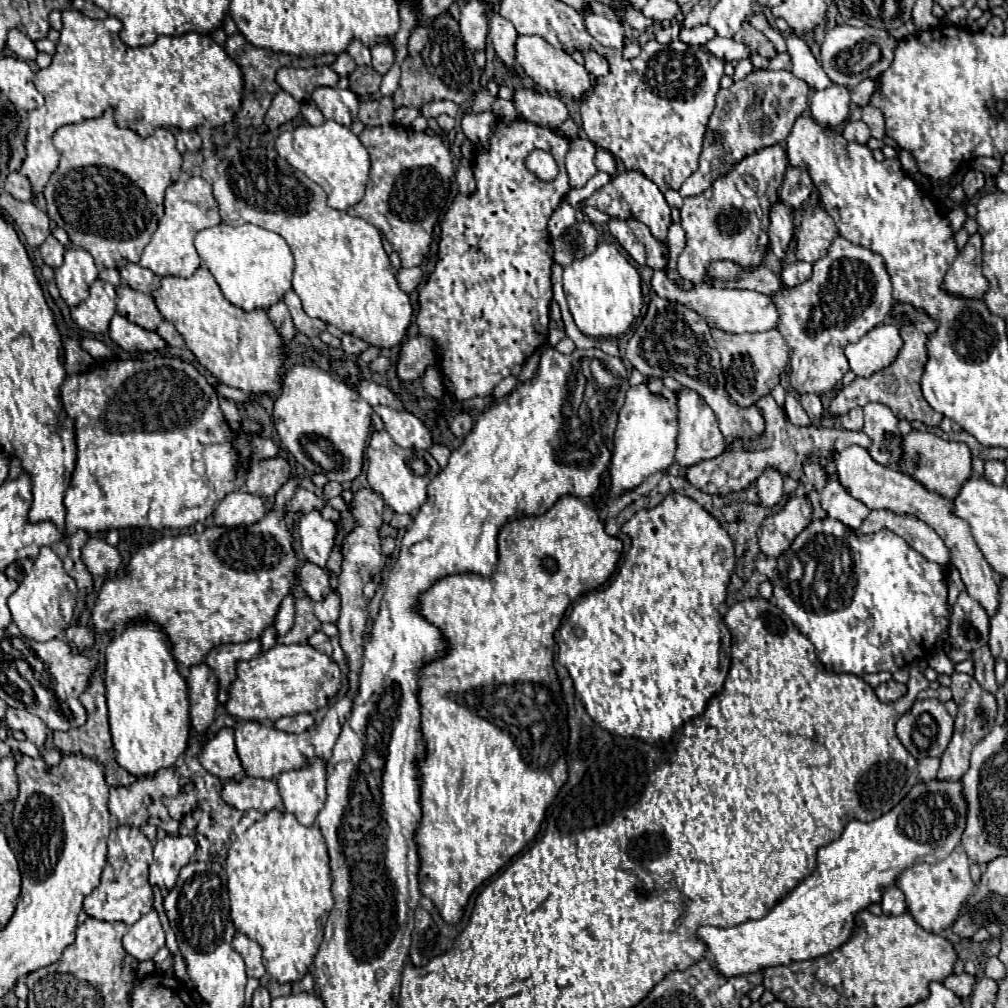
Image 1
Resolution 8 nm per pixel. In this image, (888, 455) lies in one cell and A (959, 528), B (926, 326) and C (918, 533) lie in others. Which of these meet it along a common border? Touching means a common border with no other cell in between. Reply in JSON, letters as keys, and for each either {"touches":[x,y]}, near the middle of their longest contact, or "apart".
{"A":{"touches":[880,463]},"B":{"touches":[884,405]},"C":"apart"}

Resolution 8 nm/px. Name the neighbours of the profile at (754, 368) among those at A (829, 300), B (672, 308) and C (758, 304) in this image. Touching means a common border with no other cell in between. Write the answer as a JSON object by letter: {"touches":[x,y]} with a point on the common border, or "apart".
{"A":{"touches":[787,346]},"B":{"touches":[724,375]},"C":{"touches":[742,332]}}

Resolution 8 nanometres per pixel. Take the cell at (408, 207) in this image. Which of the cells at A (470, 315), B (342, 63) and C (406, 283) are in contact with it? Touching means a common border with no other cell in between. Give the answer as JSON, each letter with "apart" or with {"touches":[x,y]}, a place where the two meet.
{"A":{"touches":[445,211]},"B":"apart","C":{"touches":[410,267]}}

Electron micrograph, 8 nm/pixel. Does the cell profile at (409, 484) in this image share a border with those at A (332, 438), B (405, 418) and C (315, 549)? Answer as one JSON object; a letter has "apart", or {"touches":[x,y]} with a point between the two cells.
{"A":{"touches":[365,449]},"B":{"touches":[400,445]},"C":"apart"}

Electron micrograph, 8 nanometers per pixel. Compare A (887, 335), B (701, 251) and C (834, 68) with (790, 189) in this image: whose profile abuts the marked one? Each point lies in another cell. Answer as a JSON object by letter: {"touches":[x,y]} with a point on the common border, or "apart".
{"A":"apart","B":{"touches":[782,182]},"C":"apart"}

